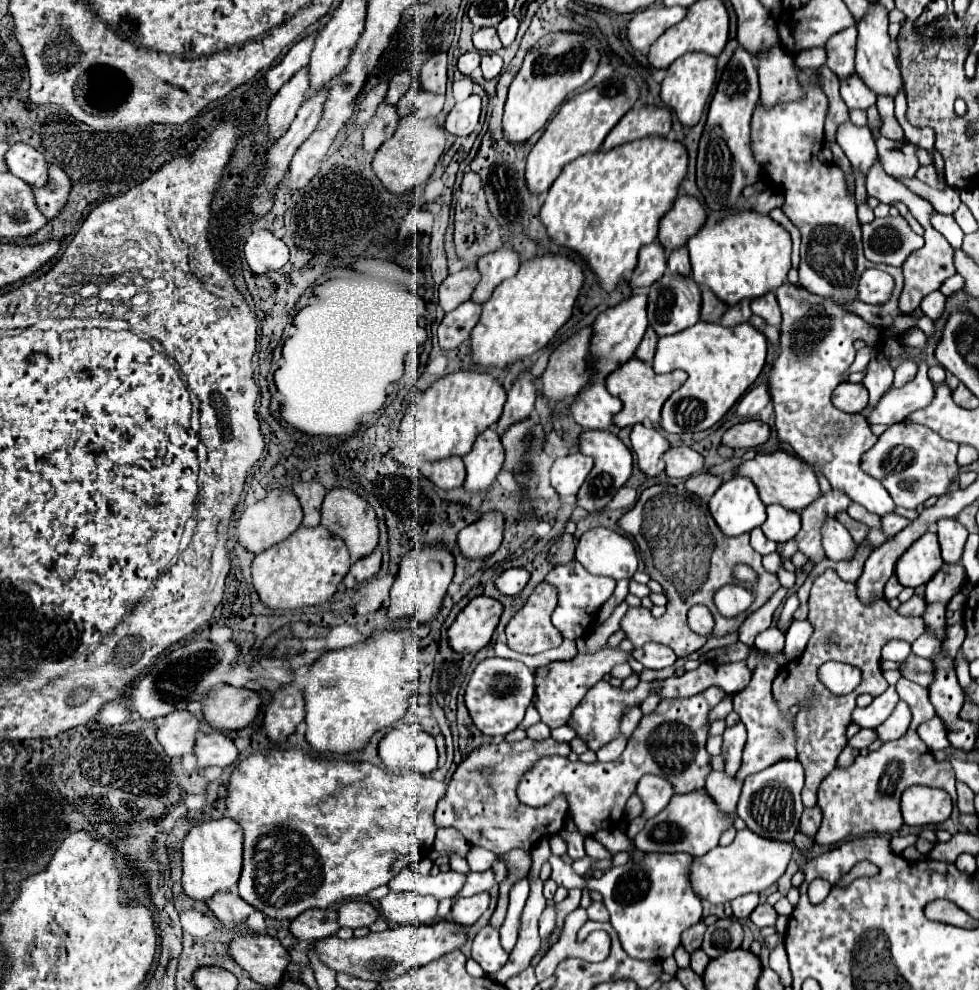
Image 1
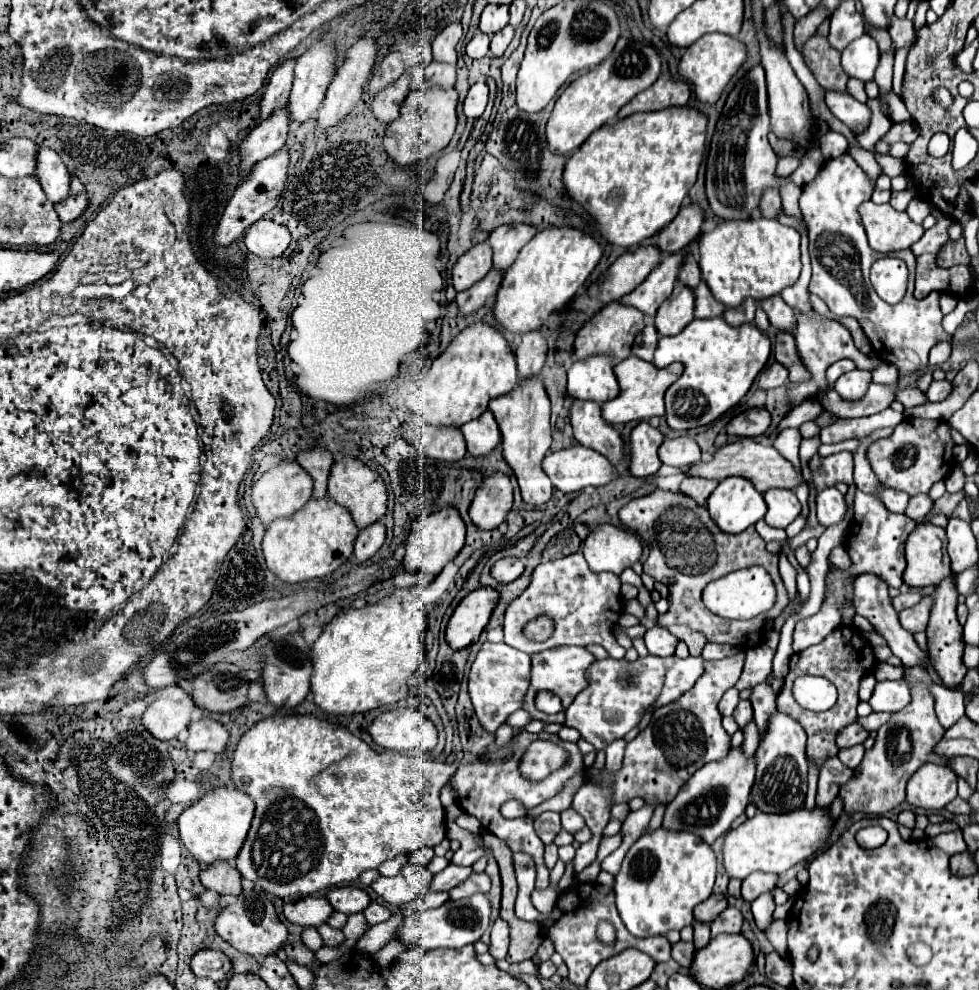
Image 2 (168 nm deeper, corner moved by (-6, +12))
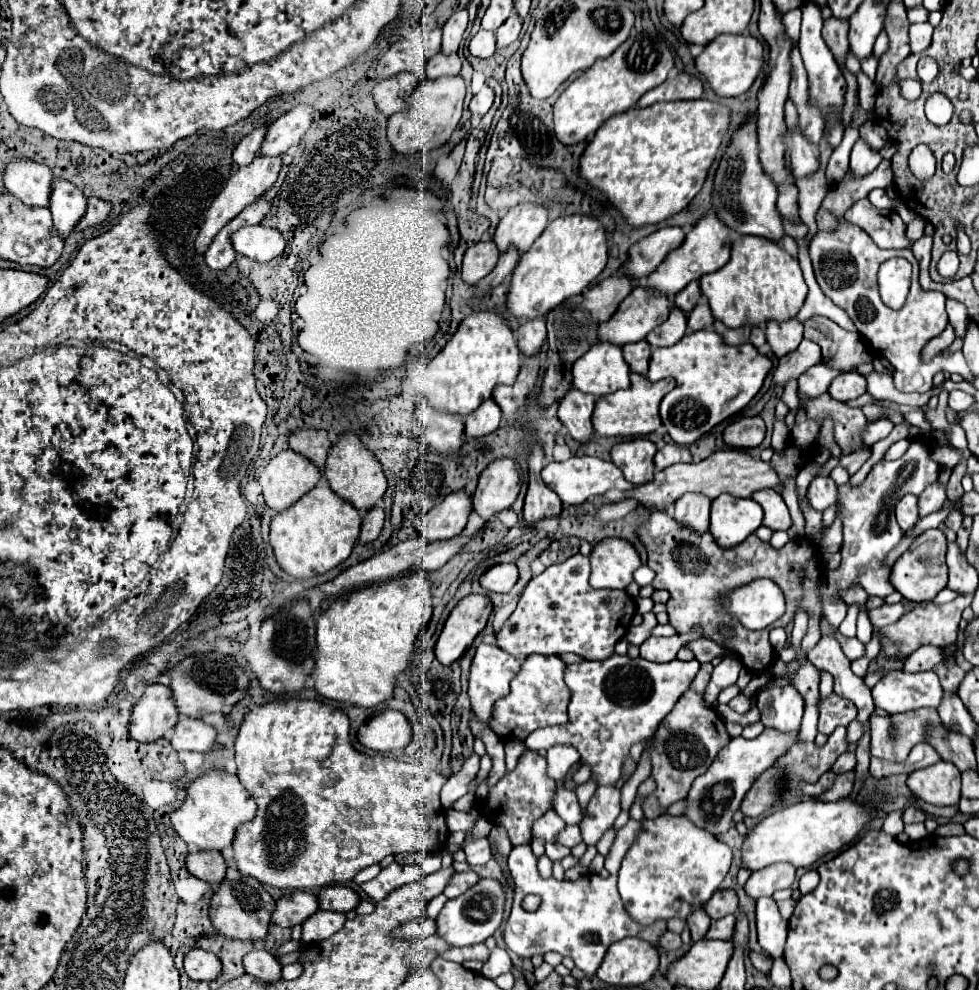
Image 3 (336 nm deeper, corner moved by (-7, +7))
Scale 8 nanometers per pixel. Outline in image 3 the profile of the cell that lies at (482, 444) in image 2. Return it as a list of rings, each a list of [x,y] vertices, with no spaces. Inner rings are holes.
[[[493,400],[483,402],[483,406],[479,406],[479,410],[475,410],[475,414],[471,414],[471,418],[465,420],[465,436],[467,440],[479,440],[485,438],[487,434],[497,432],[501,426],[501,410],[499,406],[495,406]]]

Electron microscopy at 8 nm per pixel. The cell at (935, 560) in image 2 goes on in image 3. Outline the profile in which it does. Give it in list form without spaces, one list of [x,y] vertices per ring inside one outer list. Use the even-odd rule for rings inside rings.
[[[935,528],[927,530],[921,536],[913,540],[907,552],[903,552],[891,570],[891,584],[897,592],[903,594],[903,598],[911,602],[927,602],[933,600],[945,586],[947,586],[947,564],[945,564],[945,552],[947,552],[947,540],[945,534]]]

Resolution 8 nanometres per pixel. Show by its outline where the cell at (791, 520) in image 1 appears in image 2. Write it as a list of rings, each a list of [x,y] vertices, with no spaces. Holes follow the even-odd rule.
[[[768,489],[764,493],[764,501],[768,505],[768,513],[764,521],[770,527],[786,529],[802,511],[802,505],[798,503],[794,491],[788,489]]]

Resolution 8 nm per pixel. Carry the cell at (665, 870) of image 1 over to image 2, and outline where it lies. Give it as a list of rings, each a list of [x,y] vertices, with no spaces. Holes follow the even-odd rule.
[[[660,827],[642,835],[626,853],[620,875],[616,875],[614,881],[616,905],[626,929],[636,937],[652,937],[652,935],[668,933],[672,929],[680,931],[682,927],[692,925],[694,923],[692,911],[696,903],[702,903],[712,893],[714,879],[716,879],[716,865],[718,859],[712,847],[694,833],[674,833],[672,829]]]

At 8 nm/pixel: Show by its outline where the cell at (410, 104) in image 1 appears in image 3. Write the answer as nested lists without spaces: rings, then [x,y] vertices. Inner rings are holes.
[[[439,52],[437,56],[433,56],[433,58],[429,60],[425,78],[435,80],[435,78],[439,78],[439,76],[457,76],[459,70],[461,70],[461,60],[459,60],[457,54],[445,56],[445,54]]]

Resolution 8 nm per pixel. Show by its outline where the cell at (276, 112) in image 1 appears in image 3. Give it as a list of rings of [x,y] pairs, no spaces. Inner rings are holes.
[[[257,154],[257,158],[253,158],[251,164],[247,166],[237,166],[233,172],[231,172],[231,178],[227,180],[227,184],[223,186],[223,190],[217,194],[217,198],[213,200],[209,212],[207,212],[207,218],[205,218],[205,224],[195,240],[195,246],[197,246],[197,252],[205,252],[209,242],[213,240],[213,236],[231,220],[235,218],[235,214],[239,214],[243,210],[243,206],[251,204],[259,194],[267,192],[273,182],[277,180],[277,174],[281,170],[281,156],[265,156],[265,154]]]

